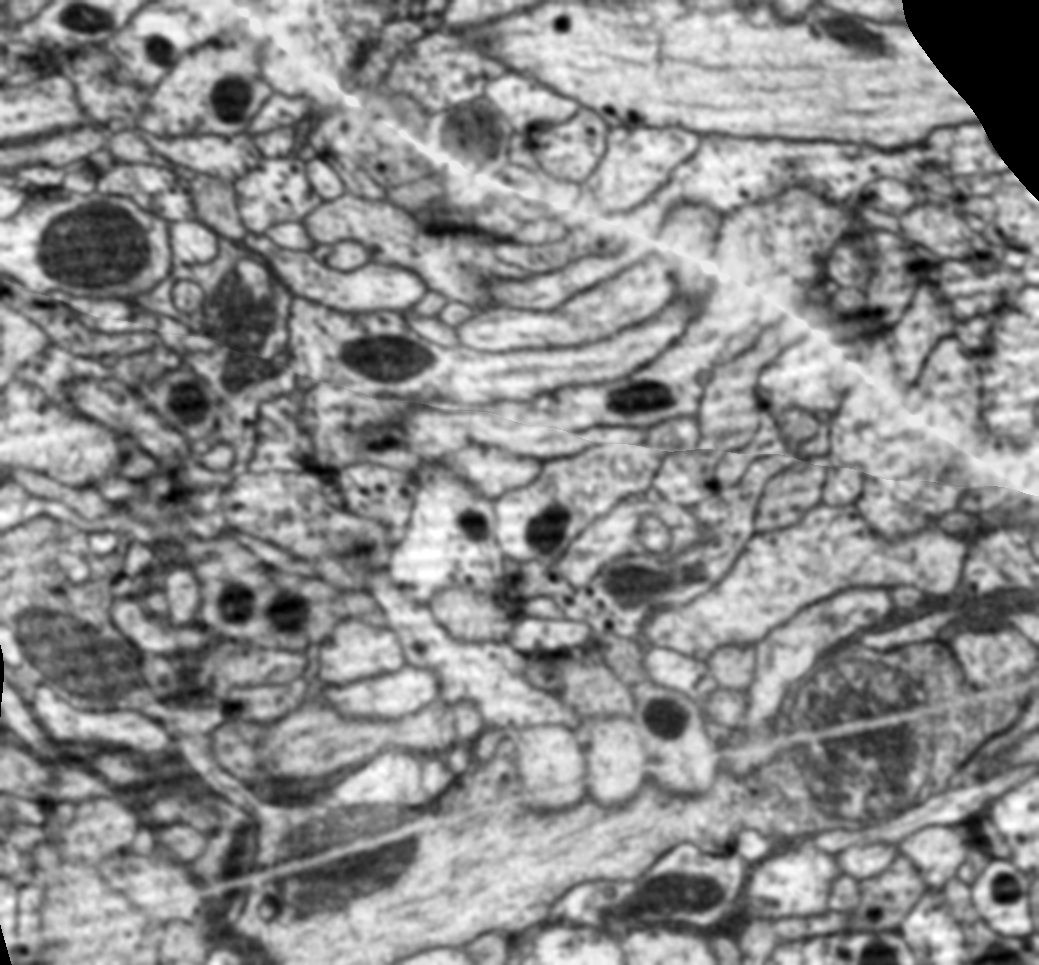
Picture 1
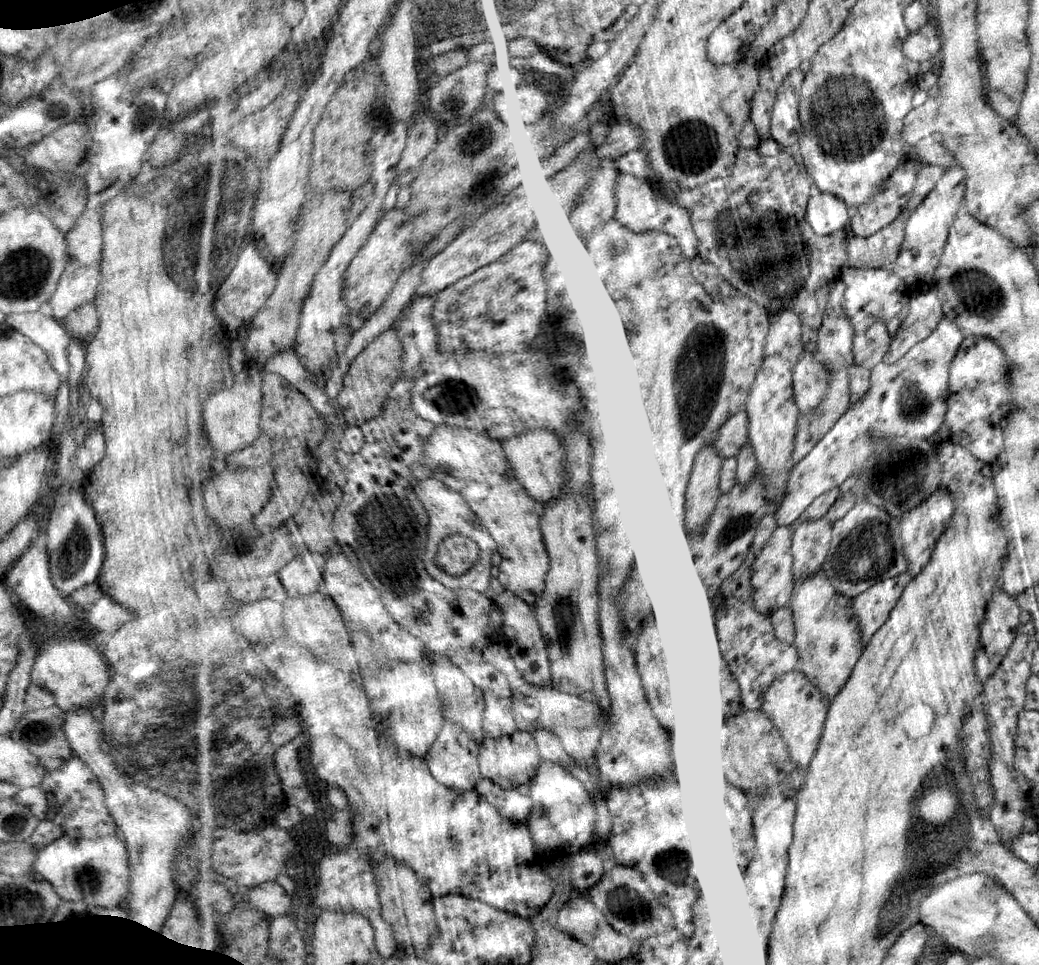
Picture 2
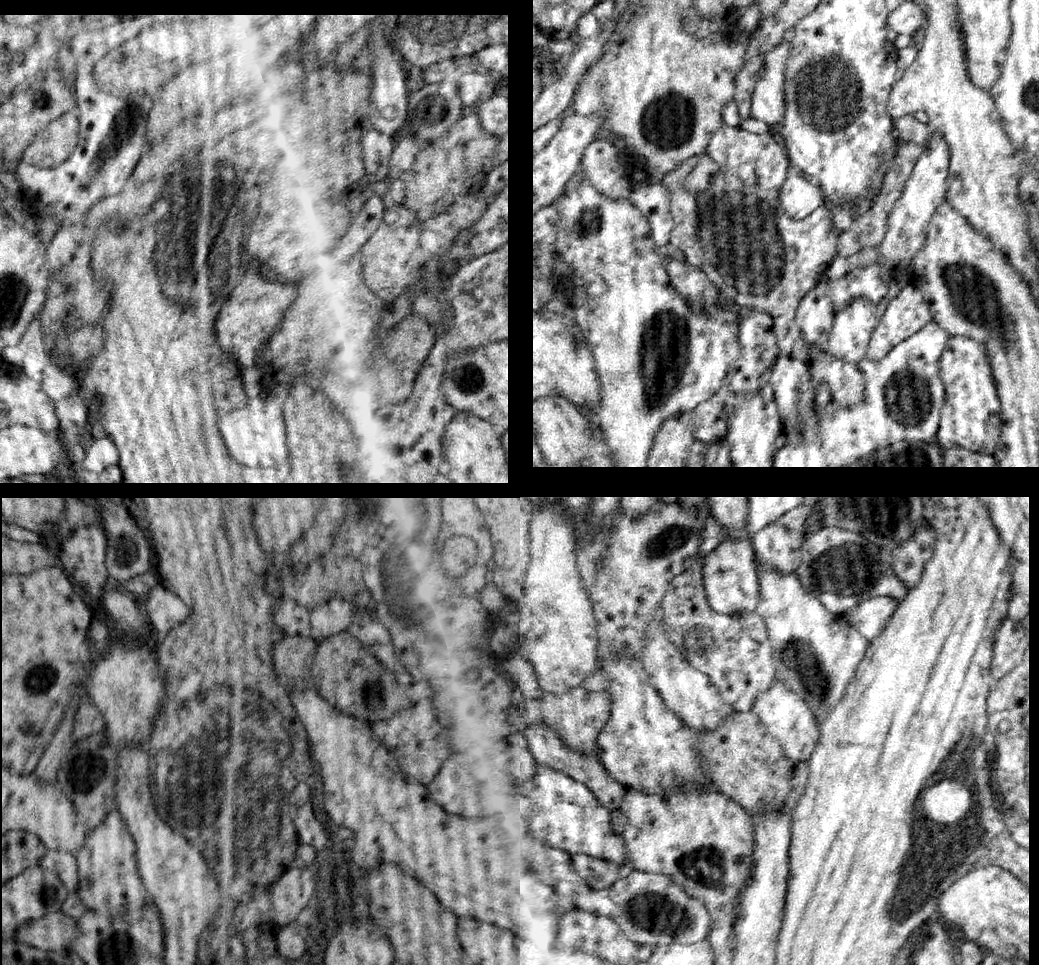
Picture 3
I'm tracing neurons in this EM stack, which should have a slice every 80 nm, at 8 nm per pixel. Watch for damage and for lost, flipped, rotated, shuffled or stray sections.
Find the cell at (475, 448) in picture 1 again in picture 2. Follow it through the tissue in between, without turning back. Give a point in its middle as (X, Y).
(538, 460)

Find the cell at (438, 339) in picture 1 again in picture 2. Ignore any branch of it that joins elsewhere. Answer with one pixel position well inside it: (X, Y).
(732, 439)

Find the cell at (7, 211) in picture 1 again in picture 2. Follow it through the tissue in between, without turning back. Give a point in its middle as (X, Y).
(922, 46)

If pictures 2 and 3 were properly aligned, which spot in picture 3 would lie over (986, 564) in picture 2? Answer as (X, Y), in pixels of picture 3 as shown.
(985, 586)

